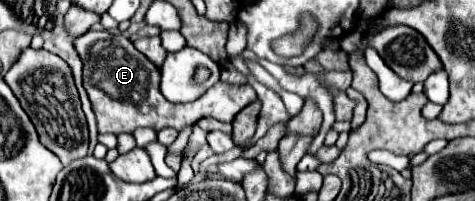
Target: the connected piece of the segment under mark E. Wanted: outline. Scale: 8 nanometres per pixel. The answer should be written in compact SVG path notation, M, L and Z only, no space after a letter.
M86 32L74 40L74 48L84 64L84 88L92 102L92 112L96 116L100 134L134 132L140 126L150 126L156 132L166 126L182 130L188 124L196 124L204 116L232 122L242 108L256 100L256 92L250 84L230 86L226 82L218 82L194 102L170 104L160 92L160 70L154 68L146 56L138 54L134 44L124 34Z

